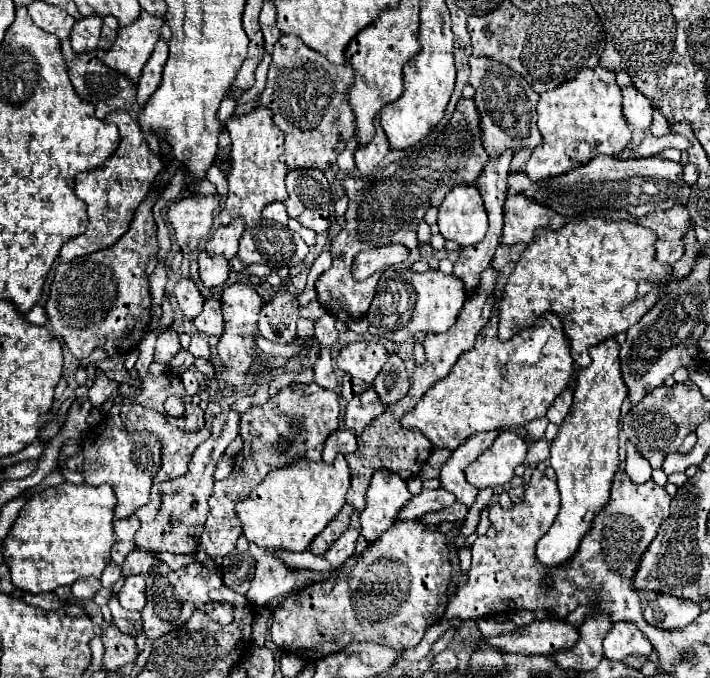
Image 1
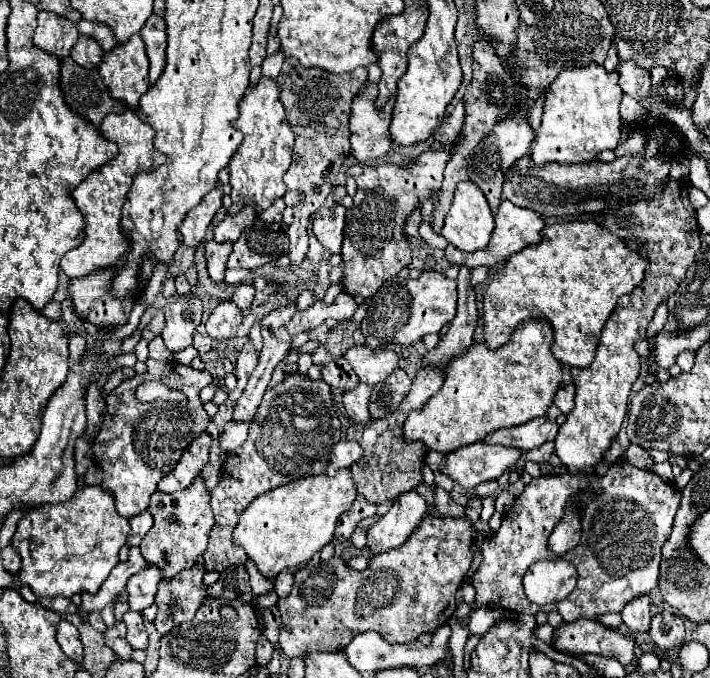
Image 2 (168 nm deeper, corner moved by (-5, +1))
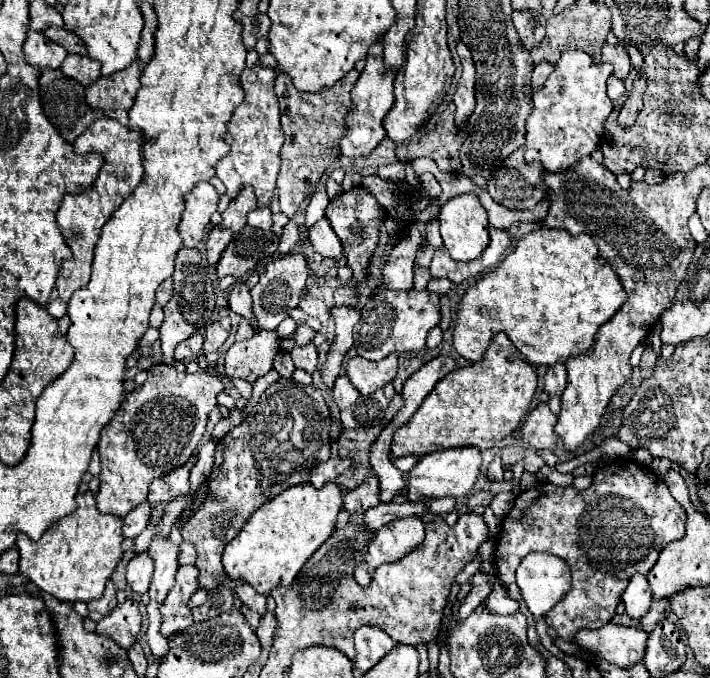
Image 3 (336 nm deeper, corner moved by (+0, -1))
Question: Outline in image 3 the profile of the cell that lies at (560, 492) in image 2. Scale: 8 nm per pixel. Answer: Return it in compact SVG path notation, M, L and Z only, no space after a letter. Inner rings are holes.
M618 459L610 465L598 469L592 477L592 485L586 491L576 491L574 487L554 487L550 483L538 483L530 491L524 491L516 497L512 511L502 521L502 533L496 545L496 565L498 579L506 583L512 599L520 603L520 611L528 617L526 603L522 601L520 589L516 585L514 573L520 561L532 551L544 551L558 555L570 565L572 571L572 587L568 595L546 615L546 623L558 631L564 641L574 641L574 635L580 629L600 629L604 627L620 603L620 595L624 593L630 577L634 573L648 573L660 555L660 541L676 541L684 537L686 513L682 505L674 501L666 483L654 475L648 467L632 463L630 459Z

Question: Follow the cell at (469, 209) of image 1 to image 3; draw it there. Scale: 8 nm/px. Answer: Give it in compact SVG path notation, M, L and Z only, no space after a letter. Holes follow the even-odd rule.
M466 193L458 195L442 205L440 211L440 235L444 241L444 247L448 249L450 257L454 261L472 261L482 255L486 245L490 243L488 237L488 219L486 219L486 209L480 205L476 193Z

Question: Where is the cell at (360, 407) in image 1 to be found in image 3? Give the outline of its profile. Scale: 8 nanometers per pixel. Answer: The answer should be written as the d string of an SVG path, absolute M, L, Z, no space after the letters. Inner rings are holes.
M340 375L334 383L334 401L336 401L338 409L346 409L346 407L354 405L358 401L358 397L360 397L360 393L350 383L350 379L346 375Z

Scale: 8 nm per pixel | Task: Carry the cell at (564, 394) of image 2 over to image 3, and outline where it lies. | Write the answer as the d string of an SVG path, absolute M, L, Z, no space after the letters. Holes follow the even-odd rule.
M554 363L552 367L548 367L546 375L544 375L544 389L550 393L550 395L562 395L566 387L566 367L564 363Z

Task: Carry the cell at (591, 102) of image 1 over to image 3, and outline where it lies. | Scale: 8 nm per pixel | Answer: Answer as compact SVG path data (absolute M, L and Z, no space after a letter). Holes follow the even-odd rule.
M584 51L562 53L552 75L532 93L534 111L526 123L526 161L540 161L546 171L556 173L600 149L604 121L614 109L606 95L606 79L610 75L612 65L594 63Z

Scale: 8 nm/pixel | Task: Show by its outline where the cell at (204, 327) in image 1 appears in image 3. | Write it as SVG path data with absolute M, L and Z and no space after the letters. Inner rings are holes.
M224 317L206 329L206 339L204 339L204 353L212 353L224 345L224 341L230 335L230 319Z

